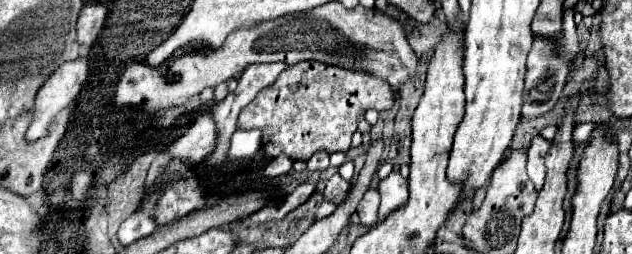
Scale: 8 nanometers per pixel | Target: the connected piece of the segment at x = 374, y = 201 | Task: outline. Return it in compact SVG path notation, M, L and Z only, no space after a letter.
M367 190L357 206L357 214L361 218L361 224L371 228L377 224L377 208L379 208L379 194L377 190Z

